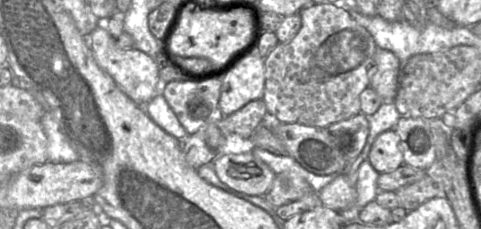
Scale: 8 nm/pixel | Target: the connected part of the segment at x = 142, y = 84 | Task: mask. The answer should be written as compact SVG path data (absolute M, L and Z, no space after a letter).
M97 26L85 38L98 66L109 74L119 88L135 103L144 106L159 93L161 82L154 58L134 47L128 49L118 48L115 45L115 38L102 27Z

